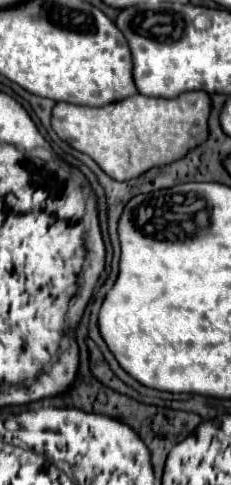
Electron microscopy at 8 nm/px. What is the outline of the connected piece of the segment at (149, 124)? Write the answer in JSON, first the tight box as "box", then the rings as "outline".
{"box":[52,92,212,180],"outline":[[[184,92],[178,98],[148,98],[136,94],[102,108],[58,102],[52,114],[56,134],[80,152],[92,156],[114,180],[132,180],[152,168],[178,162],[208,140],[212,100],[206,92]]]}

